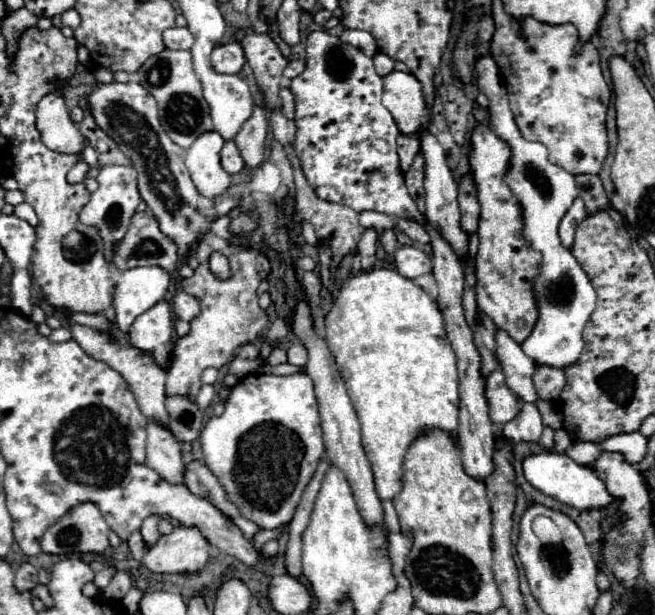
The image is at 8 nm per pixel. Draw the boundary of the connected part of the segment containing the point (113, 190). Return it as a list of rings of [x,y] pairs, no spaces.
[[[103,165],[97,175],[97,191],[91,193],[91,201],[81,211],[81,221],[85,225],[93,225],[99,229],[103,241],[105,241],[105,257],[111,263],[113,259],[113,243],[117,239],[123,239],[125,231],[129,229],[131,217],[141,203],[139,191],[137,191],[137,173],[131,165]]]

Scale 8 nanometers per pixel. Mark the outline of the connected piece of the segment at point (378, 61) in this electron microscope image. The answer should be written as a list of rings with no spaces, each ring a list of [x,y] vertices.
[[[377,53],[377,55],[373,57],[373,61],[375,61],[375,69],[377,69],[377,73],[379,73],[381,77],[389,75],[389,73],[393,71],[393,67],[395,67],[395,61],[389,59],[385,53]]]

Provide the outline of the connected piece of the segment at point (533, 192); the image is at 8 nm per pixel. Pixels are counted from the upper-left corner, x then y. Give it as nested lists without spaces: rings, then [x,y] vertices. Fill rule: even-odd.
[[[491,55],[477,57],[475,61],[475,75],[477,87],[489,97],[489,113],[491,113],[491,129],[509,143],[513,151],[513,163],[509,163],[509,175],[505,175],[505,183],[509,183],[513,195],[521,199],[521,207],[525,211],[525,239],[529,245],[543,255],[541,261],[541,275],[535,281],[535,295],[539,303],[539,319],[531,331],[531,335],[521,343],[525,355],[537,361],[537,365],[549,365],[557,369],[565,369],[579,361],[583,353],[583,327],[589,315],[595,309],[595,289],[575,261],[569,249],[565,249],[559,241],[557,227],[567,209],[573,205],[577,197],[575,177],[569,175],[563,167],[551,163],[547,157],[547,149],[541,143],[525,141],[515,125],[513,113],[507,101],[507,89],[501,81],[499,69]]]

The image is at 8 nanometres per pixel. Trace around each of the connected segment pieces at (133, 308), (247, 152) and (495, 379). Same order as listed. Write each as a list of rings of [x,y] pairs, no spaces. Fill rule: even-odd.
[[[135,267],[129,271],[121,273],[121,279],[113,287],[113,307],[115,307],[115,323],[119,331],[127,333],[131,323],[145,313],[149,307],[159,303],[169,287],[169,273],[163,271],[161,267]]]
[[[255,107],[253,115],[245,121],[245,127],[237,133],[235,139],[235,145],[247,169],[255,169],[265,161],[265,137],[267,137],[265,111],[261,107]]]
[[[493,371],[485,381],[485,399],[489,405],[489,417],[493,423],[507,423],[515,419],[517,411],[521,411],[519,399],[505,385],[505,377],[501,371]]]

